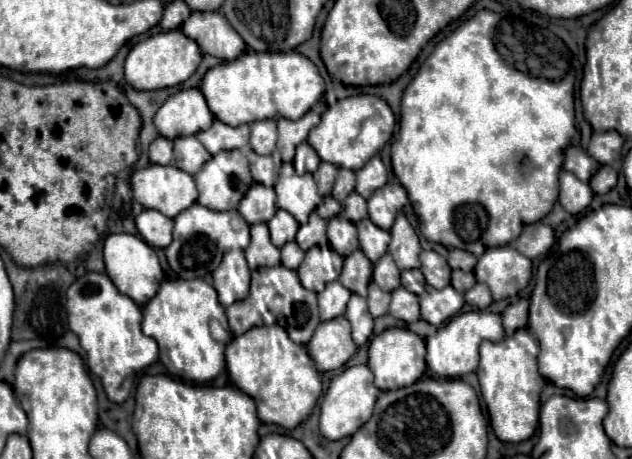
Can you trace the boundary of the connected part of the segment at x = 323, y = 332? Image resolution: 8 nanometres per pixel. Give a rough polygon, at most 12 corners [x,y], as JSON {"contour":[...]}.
{"contour":[[346,317],[320,323],[306,347],[318,371],[358,349]]}

